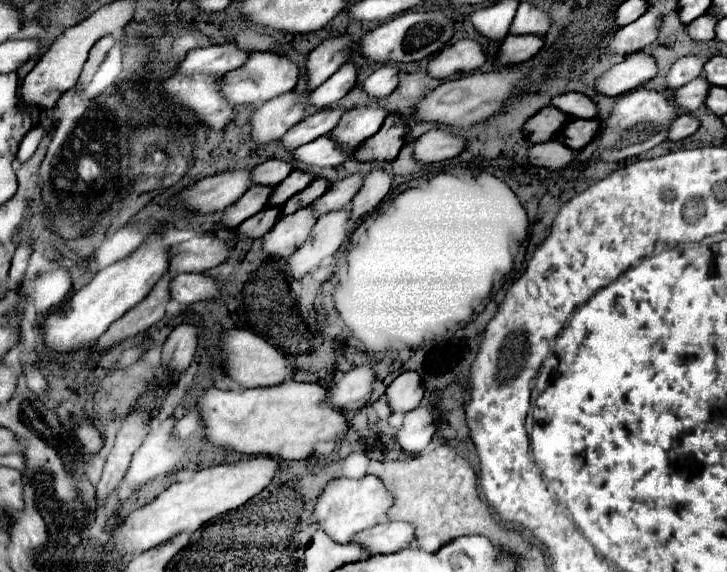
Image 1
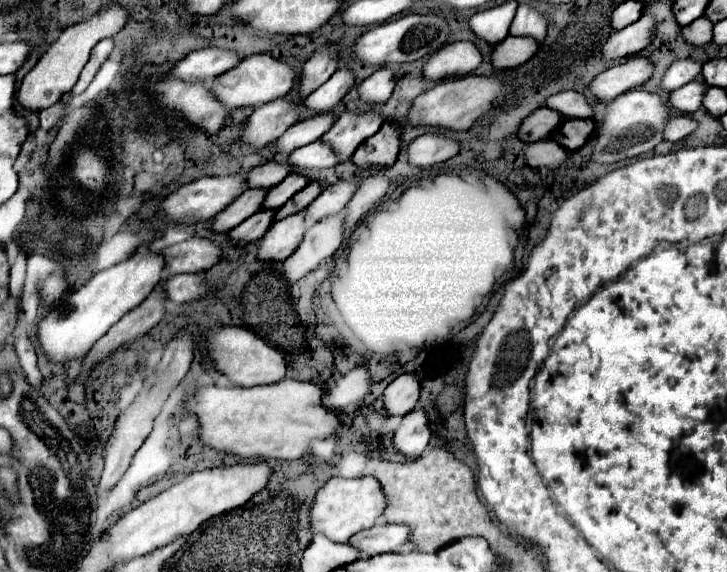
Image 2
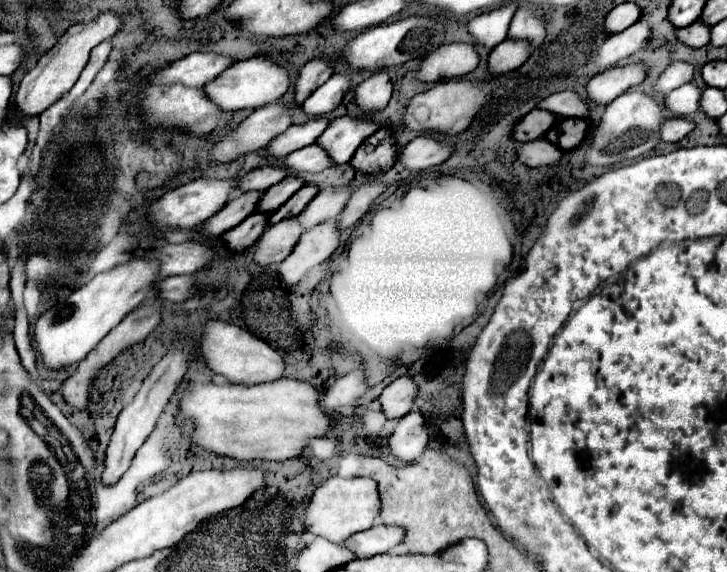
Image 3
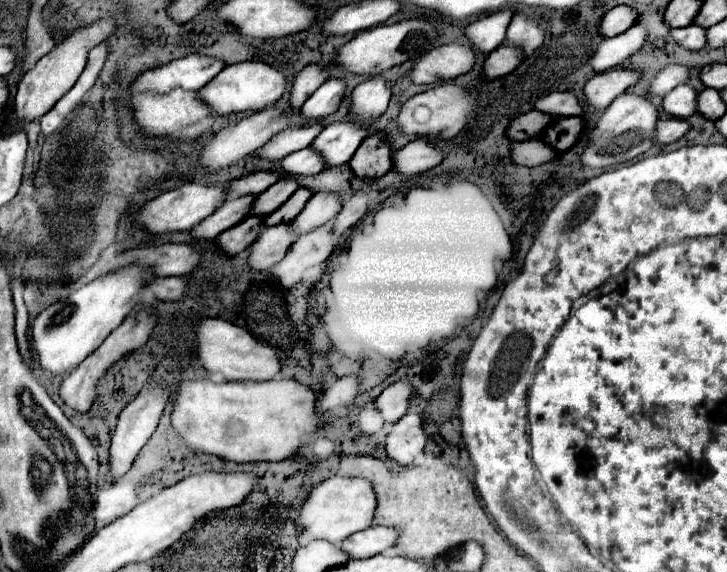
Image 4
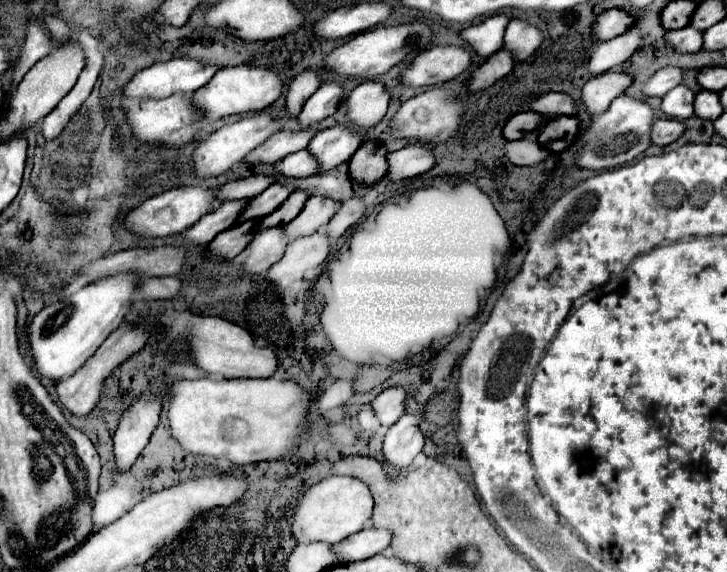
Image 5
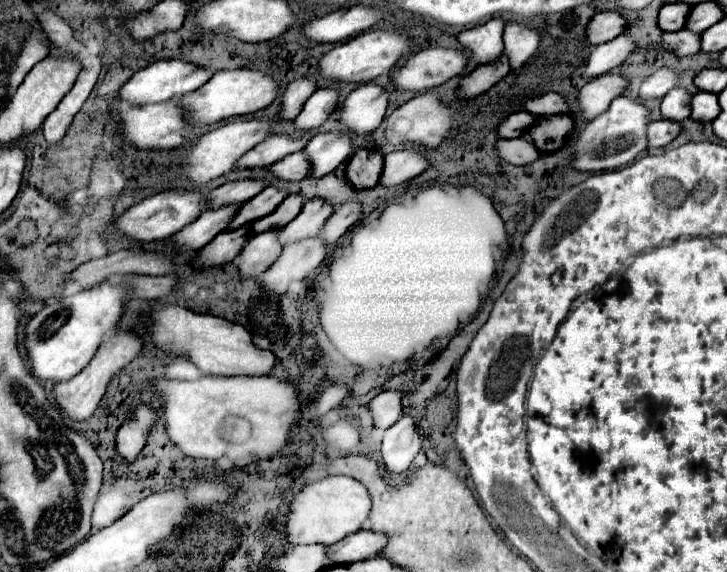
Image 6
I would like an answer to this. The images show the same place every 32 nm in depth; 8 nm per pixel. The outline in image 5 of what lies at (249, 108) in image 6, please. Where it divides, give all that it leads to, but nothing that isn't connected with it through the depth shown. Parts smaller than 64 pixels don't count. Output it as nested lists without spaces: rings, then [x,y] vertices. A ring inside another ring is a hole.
[[[240,64],[240,66],[218,70],[216,76],[206,86],[202,86],[192,94],[192,100],[206,112],[208,120],[218,120],[232,114],[260,112],[268,108],[276,98],[280,98],[282,90],[284,90],[282,78],[270,68],[256,66],[256,64]]]

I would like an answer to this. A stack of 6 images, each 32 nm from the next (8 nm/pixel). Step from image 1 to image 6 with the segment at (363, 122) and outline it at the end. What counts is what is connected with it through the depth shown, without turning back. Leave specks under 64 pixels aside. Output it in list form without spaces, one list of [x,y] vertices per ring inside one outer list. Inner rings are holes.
[[[322,132],[310,138],[304,148],[312,160],[310,176],[326,176],[354,152],[354,136],[350,132]]]

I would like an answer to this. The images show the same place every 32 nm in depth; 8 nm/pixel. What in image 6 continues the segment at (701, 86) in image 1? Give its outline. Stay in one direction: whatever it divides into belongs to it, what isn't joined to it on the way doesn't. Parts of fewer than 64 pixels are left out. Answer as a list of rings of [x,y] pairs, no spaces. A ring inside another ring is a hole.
[[[672,88],[664,98],[662,98],[662,116],[666,120],[674,120],[674,122],[682,122],[686,118],[690,118],[692,108],[692,94],[686,88]]]

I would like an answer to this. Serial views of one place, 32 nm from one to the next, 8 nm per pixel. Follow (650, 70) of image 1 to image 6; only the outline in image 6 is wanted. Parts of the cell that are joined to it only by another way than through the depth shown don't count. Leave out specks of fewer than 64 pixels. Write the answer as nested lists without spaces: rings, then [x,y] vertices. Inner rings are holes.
[[[602,74],[602,76],[596,76],[592,78],[590,82],[586,82],[580,90],[580,96],[578,96],[578,102],[580,102],[580,108],[584,112],[584,118],[590,122],[594,120],[598,114],[606,112],[610,102],[620,96],[628,86],[628,80],[620,74]]]

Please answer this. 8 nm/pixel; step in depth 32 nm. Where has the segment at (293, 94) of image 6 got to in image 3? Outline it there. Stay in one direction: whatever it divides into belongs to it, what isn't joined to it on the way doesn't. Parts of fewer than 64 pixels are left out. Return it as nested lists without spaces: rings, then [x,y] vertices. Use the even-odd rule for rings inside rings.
[[[316,56],[310,62],[306,62],[296,82],[296,104],[300,106],[316,88],[320,88],[332,76],[332,72],[334,66],[322,56]]]

